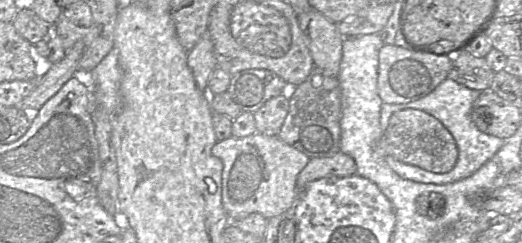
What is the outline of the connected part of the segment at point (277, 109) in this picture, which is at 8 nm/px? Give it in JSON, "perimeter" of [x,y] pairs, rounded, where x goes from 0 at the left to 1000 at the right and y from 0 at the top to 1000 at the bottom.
{"perimeter":[[[538,387],[515,407],[485,465],[492,543],[533,564],[552,457],[552,387]]]}

